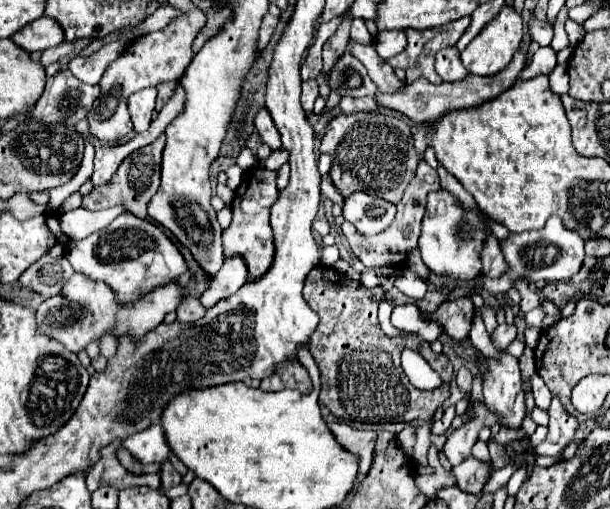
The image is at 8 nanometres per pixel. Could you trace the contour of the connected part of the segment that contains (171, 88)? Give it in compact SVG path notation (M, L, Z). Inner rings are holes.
M160 83L156 89L158 89L158 101L156 101L156 111L158 109L162 109L162 105L174 95L174 91L176 91L176 85L178 83Z

